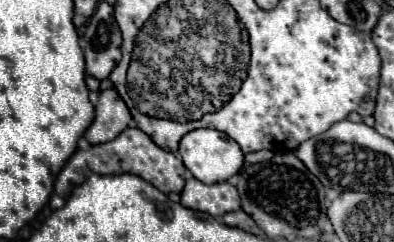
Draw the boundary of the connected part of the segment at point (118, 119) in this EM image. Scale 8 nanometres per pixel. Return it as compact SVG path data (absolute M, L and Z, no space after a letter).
M115 88L103 90L99 96L99 104L95 106L95 120L85 132L85 138L91 144L109 142L117 138L127 126L131 124L131 114L125 102L121 102L121 96Z

